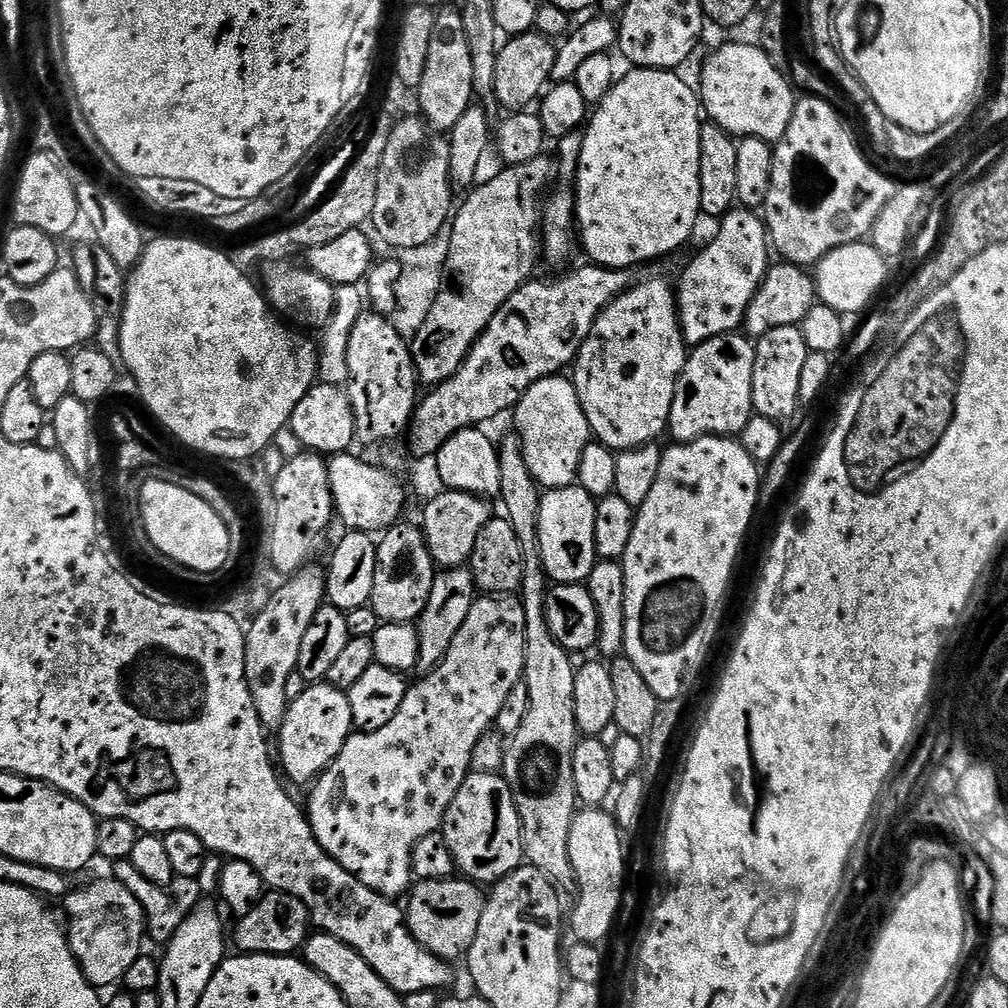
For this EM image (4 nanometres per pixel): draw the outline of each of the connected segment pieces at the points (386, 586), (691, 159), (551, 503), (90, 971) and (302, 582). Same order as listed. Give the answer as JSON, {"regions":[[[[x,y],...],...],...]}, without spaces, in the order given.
{"regions":[[[[397,522],[392,525],[391,528],[387,529],[379,537],[378,543],[376,545],[377,552],[377,566],[374,570],[374,588],[372,599],[370,601],[370,606],[373,610],[380,615],[381,621],[387,622],[389,624],[411,624],[413,622],[419,621],[422,610],[426,606],[426,598],[430,598],[430,586],[434,586],[434,578],[436,577],[438,566],[433,562],[430,550],[426,546],[426,538],[424,537],[423,527],[417,526],[416,528],[412,524],[404,524],[405,522]]],[[[633,67],[632,72],[616,82],[602,98],[599,104],[595,105],[590,119],[587,121],[582,142],[580,162],[576,170],[574,191],[576,193],[576,219],[578,225],[578,240],[584,243],[584,252],[589,256],[593,265],[601,268],[634,268],[644,266],[647,260],[656,260],[659,256],[668,256],[676,252],[692,236],[696,223],[702,220],[700,210],[700,199],[702,198],[702,182],[700,181],[700,126],[702,123],[702,101],[697,89],[692,88],[678,76],[675,71],[656,71],[648,68]]],[[[578,486],[550,488],[541,495],[538,510],[538,546],[549,581],[556,584],[584,584],[597,562],[594,546],[596,500]]],[[[107,878],[96,880],[77,892],[69,891],[62,903],[68,911],[68,945],[84,977],[97,990],[119,985],[130,968],[130,962],[142,955],[140,943],[146,940],[146,919],[139,899],[122,882]]],[[[309,562],[303,568],[291,573],[280,588],[272,592],[269,605],[254,616],[252,625],[247,625],[244,638],[246,658],[246,682],[258,710],[258,718],[265,729],[279,729],[284,721],[290,699],[286,696],[286,684],[297,675],[298,650],[302,650],[302,638],[314,622],[314,614],[325,607],[327,578],[325,569]]]]}

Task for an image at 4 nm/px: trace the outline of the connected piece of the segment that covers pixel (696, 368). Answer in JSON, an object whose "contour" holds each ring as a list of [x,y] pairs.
{"contour":[[[739,331],[710,338],[695,345],[688,353],[682,374],[674,390],[667,431],[676,442],[696,440],[700,436],[739,437],[740,431],[754,415],[755,343]]]}

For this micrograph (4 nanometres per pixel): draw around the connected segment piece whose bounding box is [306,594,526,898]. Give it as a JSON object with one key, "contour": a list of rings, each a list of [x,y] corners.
{"contour":[[[477,595],[470,614],[466,614],[466,622],[462,622],[462,630],[458,630],[454,642],[450,642],[450,650],[446,650],[440,665],[425,675],[428,676],[425,680],[409,687],[398,714],[394,714],[382,730],[353,731],[332,765],[316,777],[306,803],[308,825],[322,850],[370,886],[370,890],[389,898],[400,898],[411,889],[414,883],[412,849],[420,837],[429,836],[443,825],[450,802],[473,767],[476,743],[488,727],[493,727],[512,687],[521,683],[525,650],[526,610],[519,595]]]}

